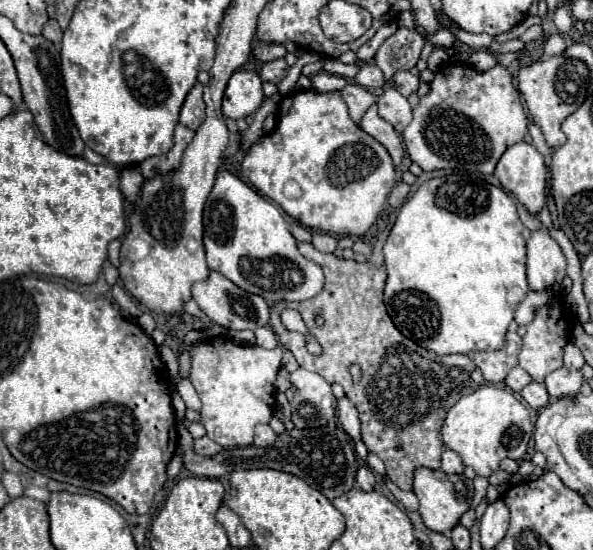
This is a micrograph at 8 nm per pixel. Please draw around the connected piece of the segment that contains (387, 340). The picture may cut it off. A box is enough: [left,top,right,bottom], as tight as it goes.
[271,241,483,491]

